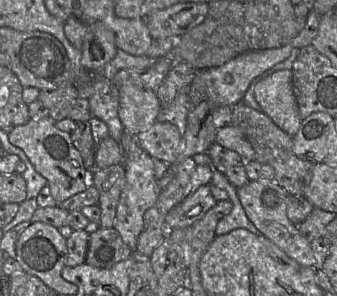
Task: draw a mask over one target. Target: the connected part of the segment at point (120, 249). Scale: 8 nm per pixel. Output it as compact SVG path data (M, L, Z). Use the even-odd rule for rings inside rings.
M93 226L89 229L86 261L90 266L110 269L115 264L128 259L132 254L114 228Z

